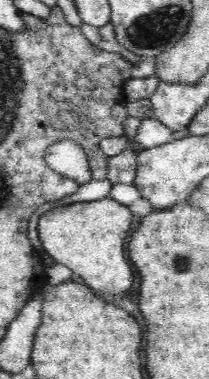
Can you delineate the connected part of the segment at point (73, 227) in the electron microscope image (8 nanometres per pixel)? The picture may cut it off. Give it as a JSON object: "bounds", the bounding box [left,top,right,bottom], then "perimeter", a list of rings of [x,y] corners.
{"bounds":[37,197,133,293],"perimeter":[[[110,197],[97,201],[82,201],[69,205],[52,205],[38,221],[37,231],[43,253],[57,263],[66,265],[79,275],[95,293],[123,293],[133,283],[129,263],[123,258],[123,239],[131,229],[133,216],[128,206],[117,203]]]}

